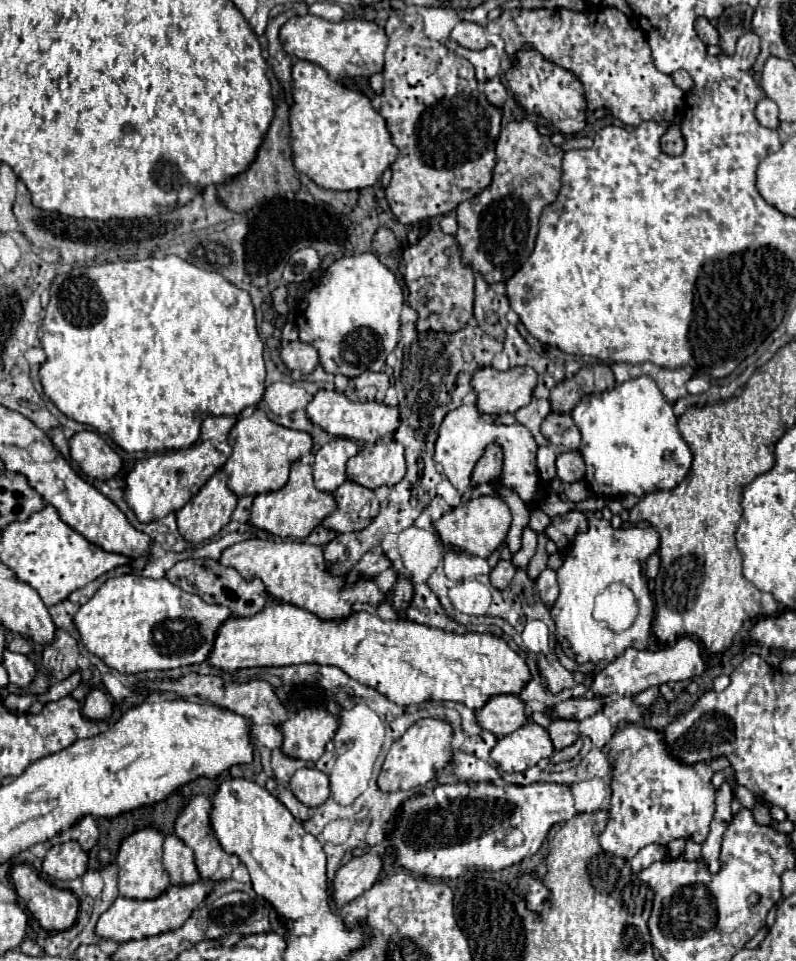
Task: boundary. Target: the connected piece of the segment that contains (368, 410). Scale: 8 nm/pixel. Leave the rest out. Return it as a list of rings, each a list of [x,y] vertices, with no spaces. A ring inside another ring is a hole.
[[[319,389],[307,405],[307,417],[313,425],[319,425],[333,437],[349,437],[355,441],[375,443],[379,437],[395,433],[399,427],[399,409],[391,409],[385,403],[367,401],[367,403],[353,403],[343,393],[335,389]]]

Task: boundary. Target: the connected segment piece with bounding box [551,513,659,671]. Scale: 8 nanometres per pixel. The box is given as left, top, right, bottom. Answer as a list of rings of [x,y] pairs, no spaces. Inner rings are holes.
[[[587,513],[589,529],[587,533],[579,533],[573,541],[573,547],[563,559],[561,569],[557,571],[559,581],[559,599],[551,607],[551,617],[557,625],[557,641],[563,645],[567,657],[577,663],[591,661],[597,671],[605,669],[611,661],[615,661],[627,647],[645,649],[647,639],[651,635],[653,621],[653,601],[649,597],[647,581],[643,577],[645,561],[651,553],[659,549],[659,535],[653,527],[647,529],[613,529],[609,521],[597,519],[593,513]],[[623,581],[627,583],[639,601],[637,621],[623,633],[611,633],[603,623],[593,619],[593,599],[601,589],[607,589],[611,583]]]

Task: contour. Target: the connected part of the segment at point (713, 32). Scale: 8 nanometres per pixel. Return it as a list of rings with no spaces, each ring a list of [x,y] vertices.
[[[699,17],[695,21],[695,31],[699,35],[699,39],[705,43],[705,45],[717,45],[719,43],[719,33],[717,29],[705,19],[705,17]]]

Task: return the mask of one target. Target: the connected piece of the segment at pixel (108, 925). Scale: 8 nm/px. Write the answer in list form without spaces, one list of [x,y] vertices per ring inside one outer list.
[[[199,881],[187,887],[169,887],[163,895],[159,895],[157,899],[149,899],[149,901],[117,897],[117,901],[99,917],[95,925],[95,933],[101,939],[111,939],[115,943],[127,943],[133,939],[145,939],[145,937],[153,937],[165,931],[179,929],[191,917],[191,913],[199,907],[199,903],[209,895],[211,889],[213,889],[211,881]]]

